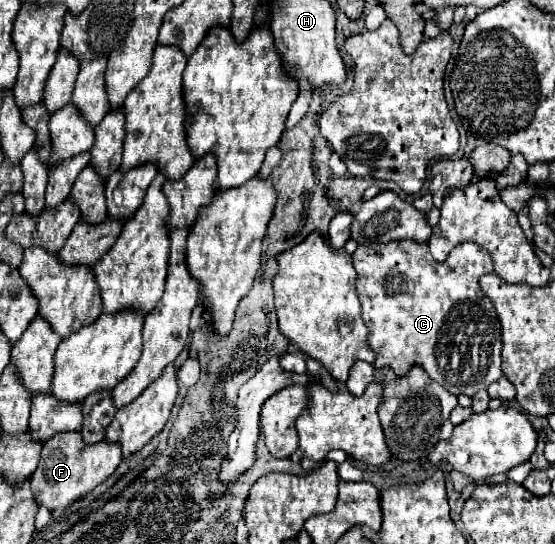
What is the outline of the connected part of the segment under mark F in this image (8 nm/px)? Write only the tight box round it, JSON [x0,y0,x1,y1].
[32,432,122,510]

